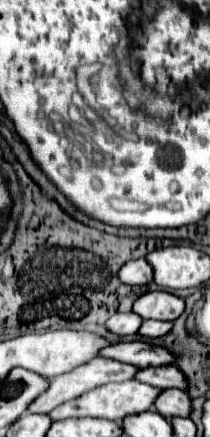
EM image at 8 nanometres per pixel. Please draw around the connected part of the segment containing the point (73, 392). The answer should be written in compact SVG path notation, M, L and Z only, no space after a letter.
M97 357L89 363L73 369L71 373L51 377L49 389L31 403L29 411L31 413L49 413L57 405L71 401L75 397L81 397L83 393L87 393L99 385L135 379L135 373L139 373L139 367L135 367L135 365L121 363L121 361L107 359L107 357Z

